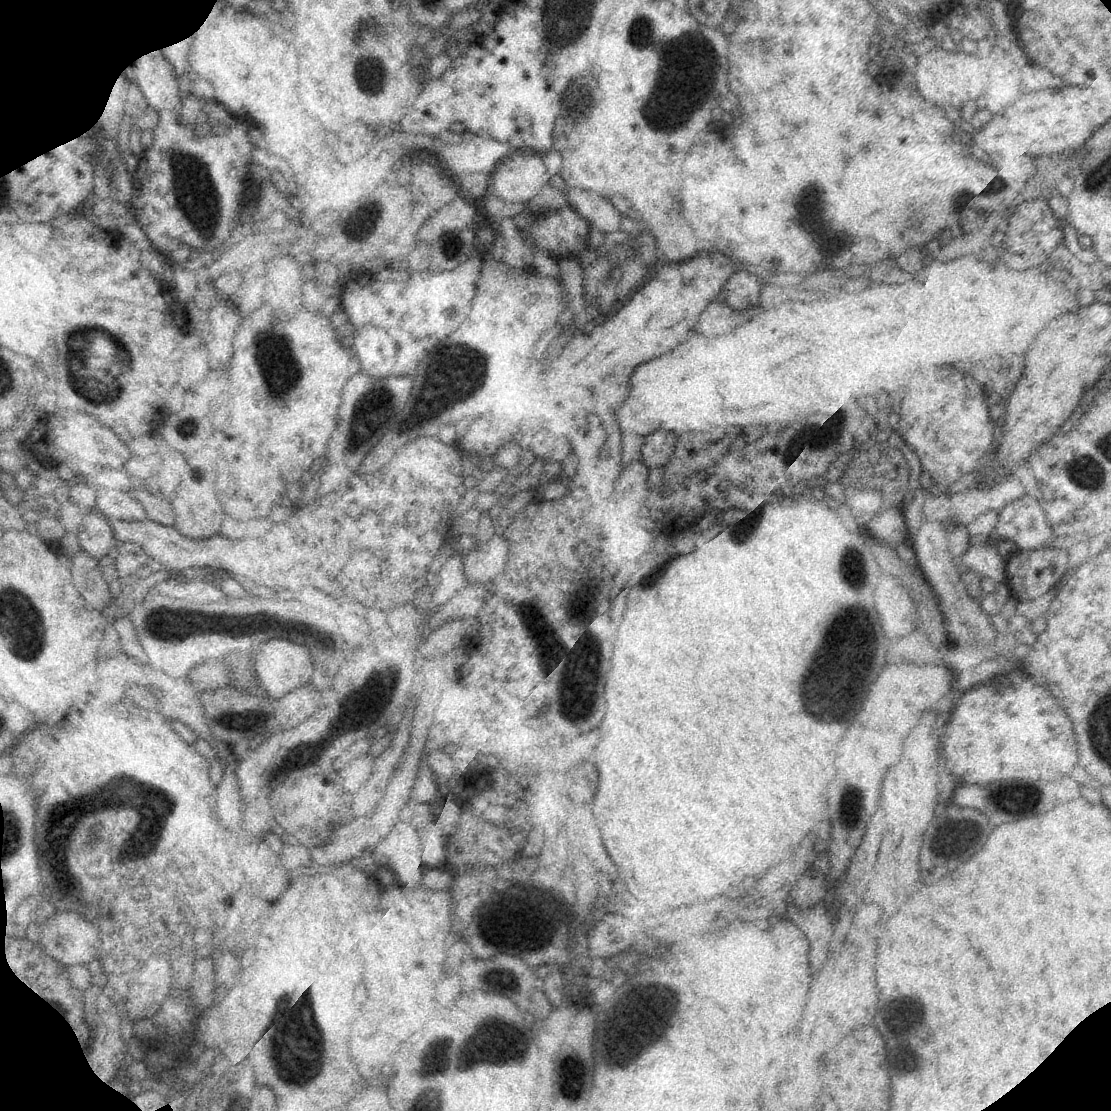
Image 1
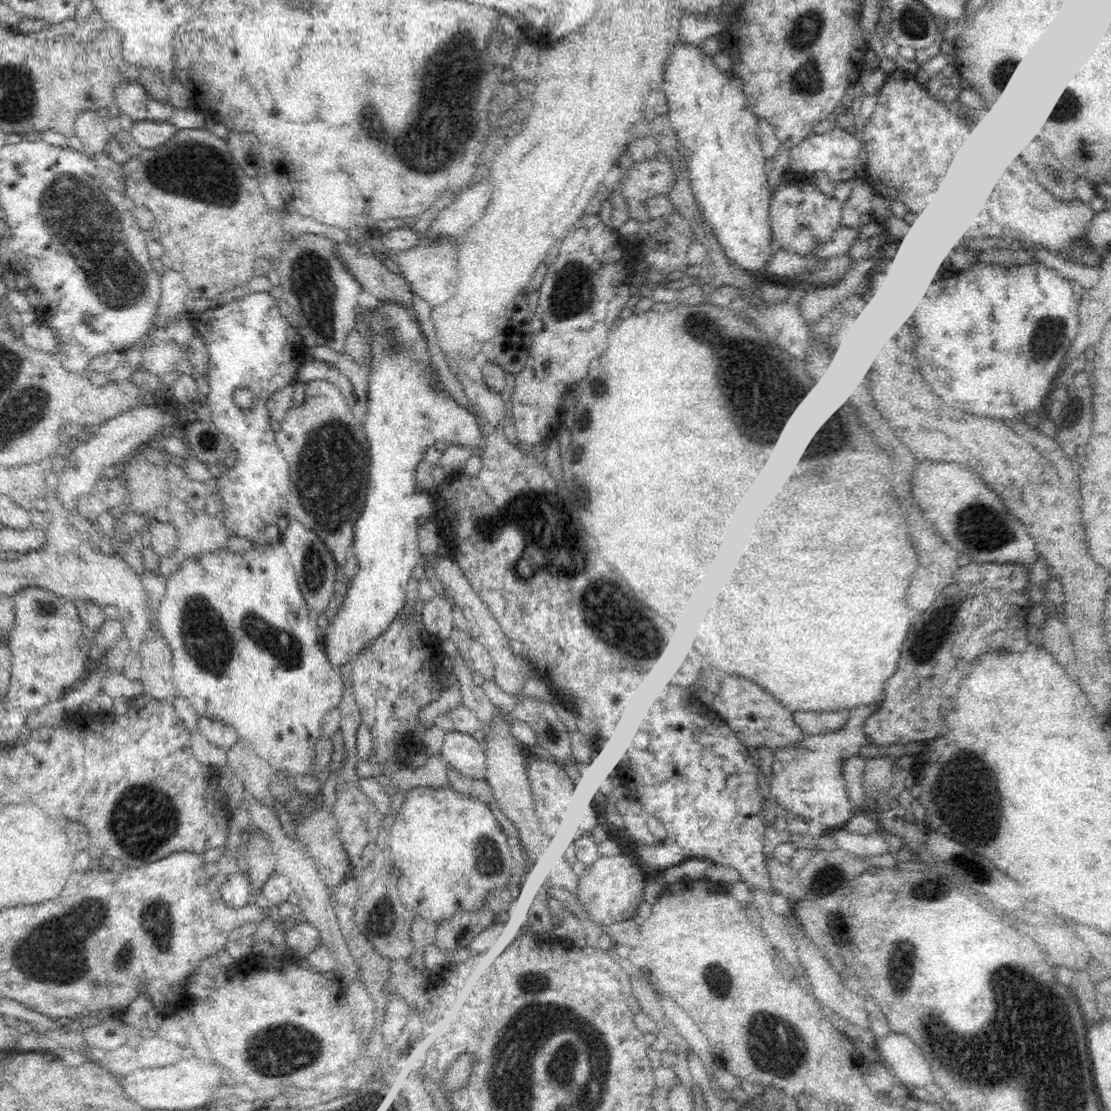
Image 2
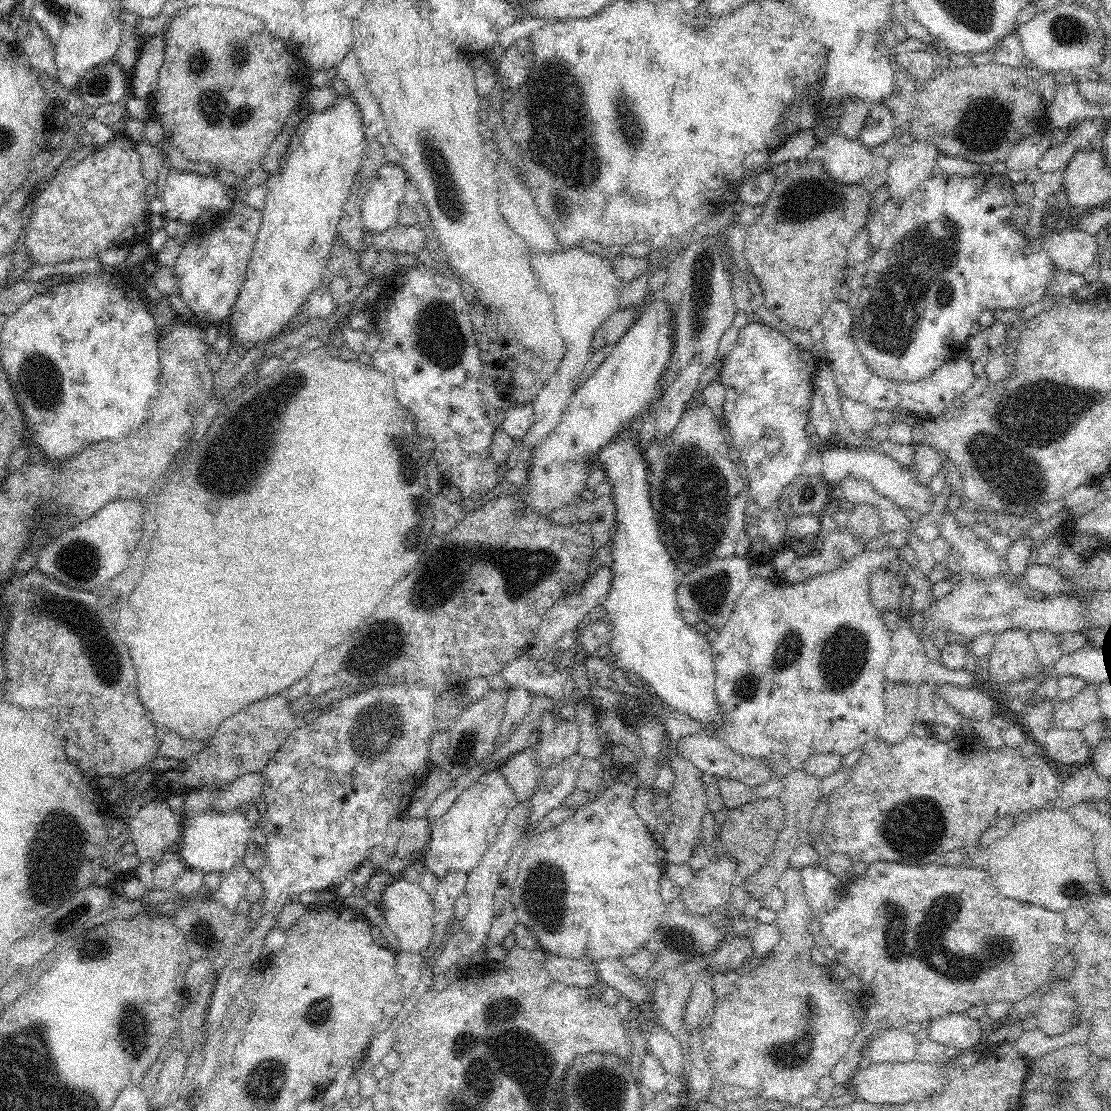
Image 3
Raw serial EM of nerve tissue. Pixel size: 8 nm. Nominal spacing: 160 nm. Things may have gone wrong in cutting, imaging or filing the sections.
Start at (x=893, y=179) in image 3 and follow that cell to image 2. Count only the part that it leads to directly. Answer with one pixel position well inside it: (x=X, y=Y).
(x=94, y=131)

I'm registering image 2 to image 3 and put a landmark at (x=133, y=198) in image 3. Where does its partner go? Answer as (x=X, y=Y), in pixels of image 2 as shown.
(x=889, y=142)

